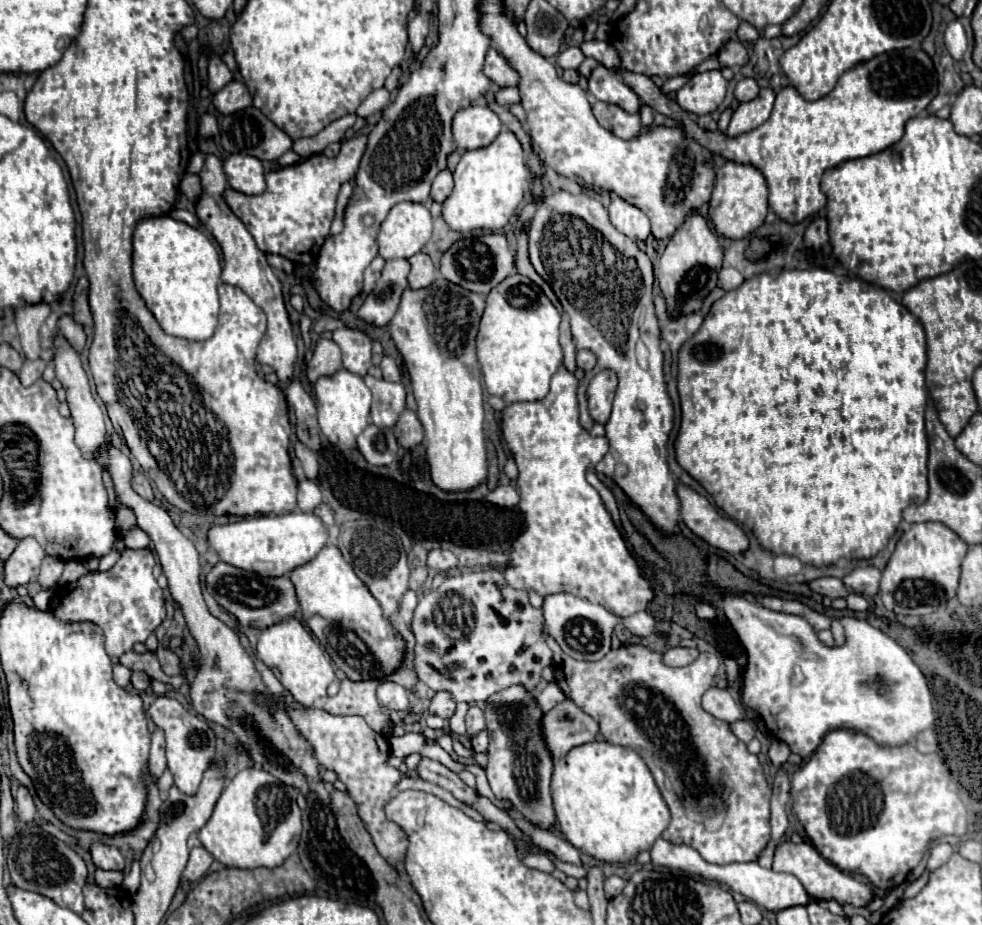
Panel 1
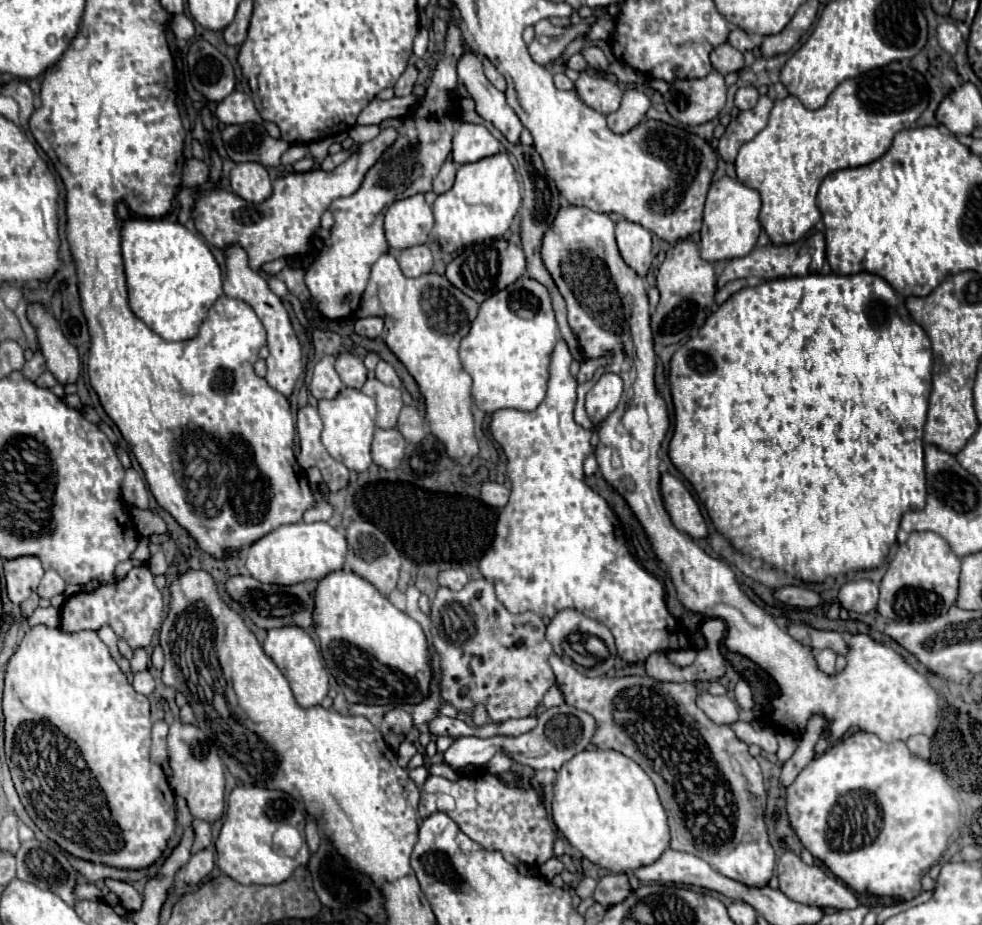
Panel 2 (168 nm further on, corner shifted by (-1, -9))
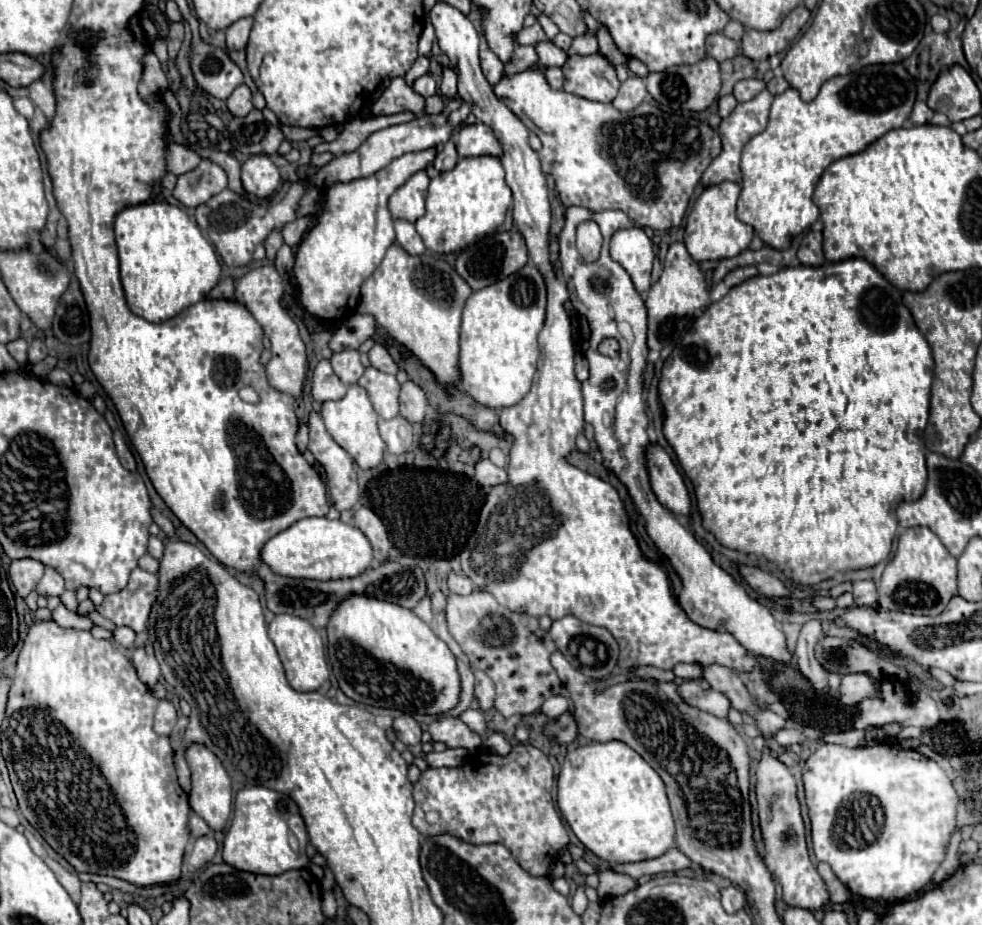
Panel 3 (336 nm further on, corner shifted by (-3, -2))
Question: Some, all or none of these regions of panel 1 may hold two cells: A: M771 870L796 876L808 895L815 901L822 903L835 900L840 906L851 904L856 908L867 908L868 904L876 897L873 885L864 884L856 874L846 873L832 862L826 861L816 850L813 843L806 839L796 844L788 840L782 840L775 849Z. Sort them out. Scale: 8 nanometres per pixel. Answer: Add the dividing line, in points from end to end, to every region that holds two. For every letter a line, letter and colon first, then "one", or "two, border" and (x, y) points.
A: one

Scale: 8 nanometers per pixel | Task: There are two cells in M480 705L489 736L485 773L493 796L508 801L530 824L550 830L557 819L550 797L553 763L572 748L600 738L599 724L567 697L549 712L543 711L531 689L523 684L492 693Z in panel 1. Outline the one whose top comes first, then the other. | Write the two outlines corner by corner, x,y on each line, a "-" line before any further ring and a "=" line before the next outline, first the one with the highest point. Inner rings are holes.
511,684
509,688
492,693
480,705
489,736
485,773
493,796
508,801
530,824
550,830
557,819
550,797
554,761
544,736
545,711
540,708
539,700
523,684
=
565,698
543,716
544,736
553,761
566,756
572,748
600,738
599,724

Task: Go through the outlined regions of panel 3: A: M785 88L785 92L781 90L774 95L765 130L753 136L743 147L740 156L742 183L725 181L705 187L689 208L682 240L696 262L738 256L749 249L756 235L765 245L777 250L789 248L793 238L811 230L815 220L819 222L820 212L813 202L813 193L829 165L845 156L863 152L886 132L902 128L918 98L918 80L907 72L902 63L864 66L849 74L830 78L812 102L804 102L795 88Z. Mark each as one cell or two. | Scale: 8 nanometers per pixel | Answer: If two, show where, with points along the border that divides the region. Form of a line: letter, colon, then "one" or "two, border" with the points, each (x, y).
A: two, border (740, 183), (741, 189), (736, 202), (736, 215), (742, 221), (748, 223), (756, 234)

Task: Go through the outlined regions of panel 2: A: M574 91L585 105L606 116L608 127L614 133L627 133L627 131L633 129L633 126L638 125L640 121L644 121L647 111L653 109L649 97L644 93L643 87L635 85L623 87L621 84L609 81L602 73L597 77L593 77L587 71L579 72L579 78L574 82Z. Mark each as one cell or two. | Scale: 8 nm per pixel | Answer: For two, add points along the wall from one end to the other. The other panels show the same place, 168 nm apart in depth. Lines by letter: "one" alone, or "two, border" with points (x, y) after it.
A: two, border (624, 87), (620, 104), (606, 116)

